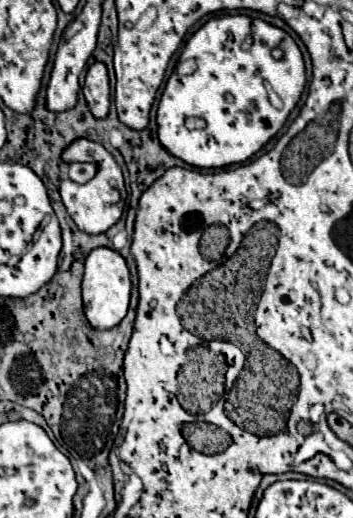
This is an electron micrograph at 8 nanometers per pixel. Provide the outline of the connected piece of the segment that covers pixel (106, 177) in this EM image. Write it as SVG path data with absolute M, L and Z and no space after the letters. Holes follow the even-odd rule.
M79 140L79 142L71 144L63 152L63 160L69 164L69 178L73 180L73 182L61 180L61 186L59 186L61 200L63 200L69 216L79 230L90 235L98 235L107 231L120 220L127 198L123 172L119 168L119 164L105 150L103 144L91 140ZM81 162L89 162L89 164L81 164ZM95 166L97 166L97 174L95 174ZM83 182L87 182L87 184L83 184Z

